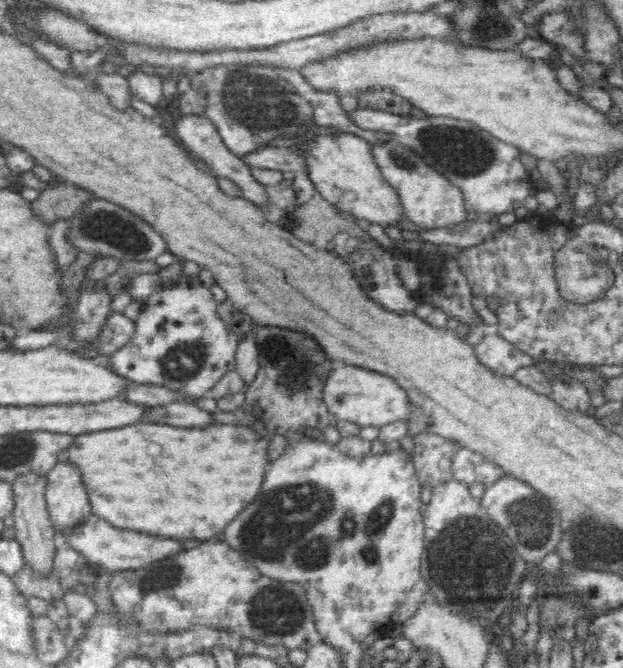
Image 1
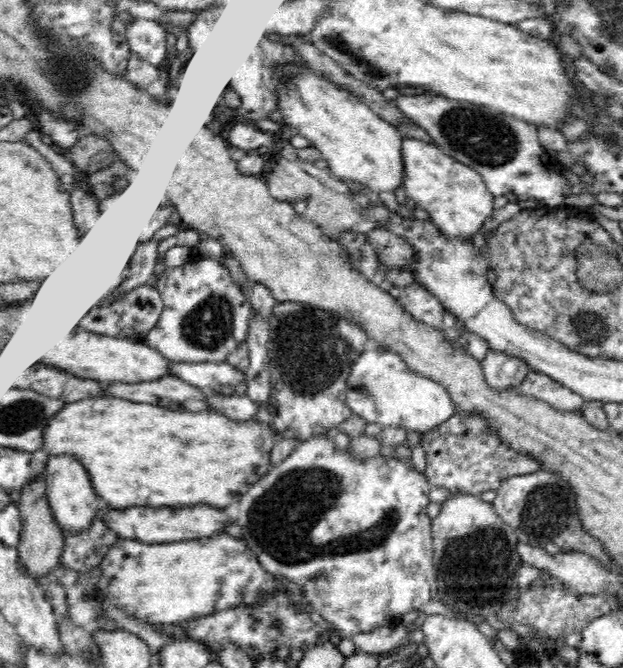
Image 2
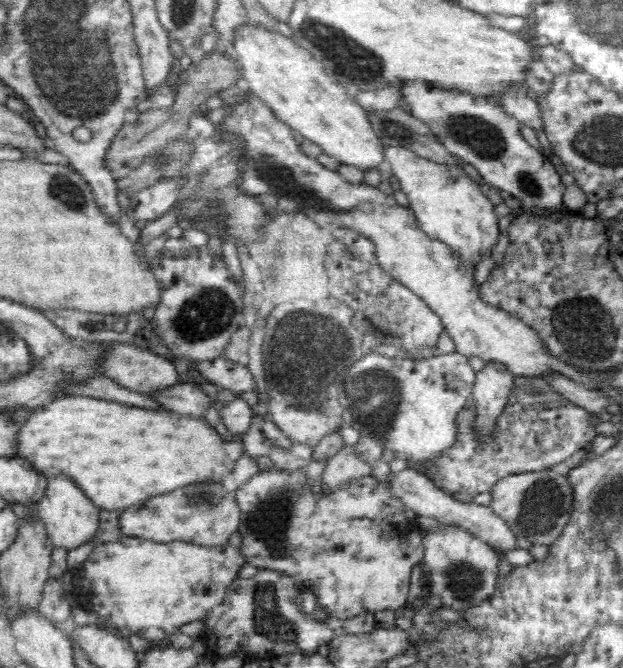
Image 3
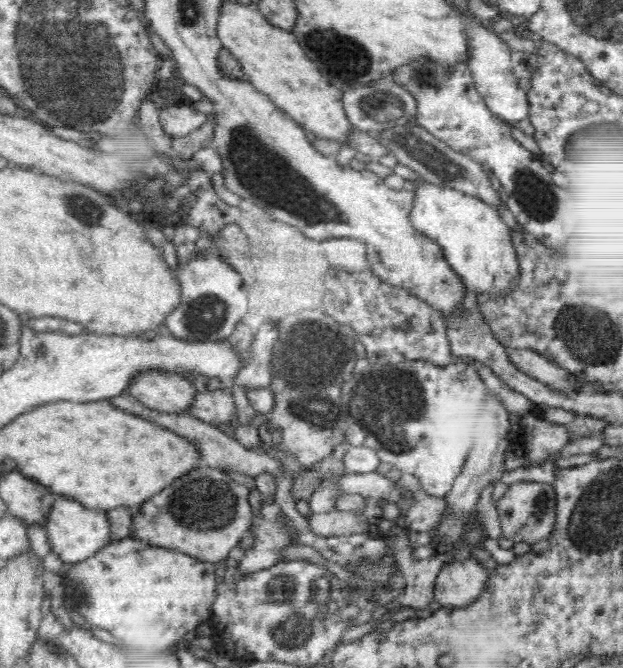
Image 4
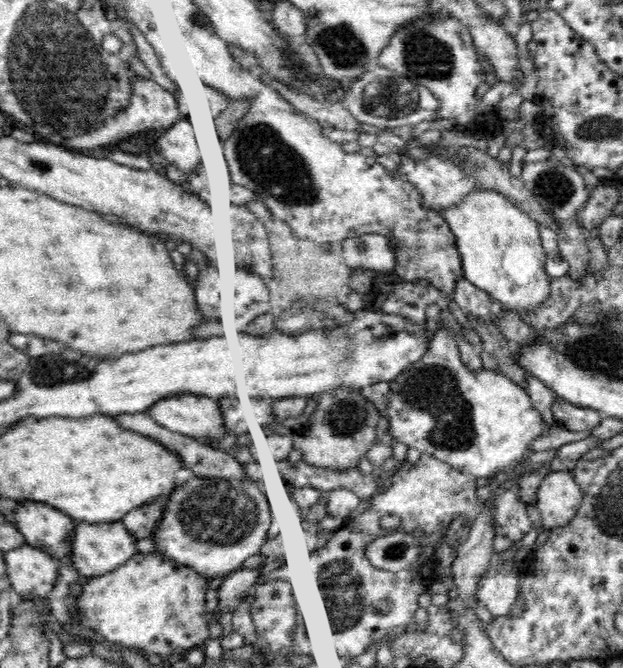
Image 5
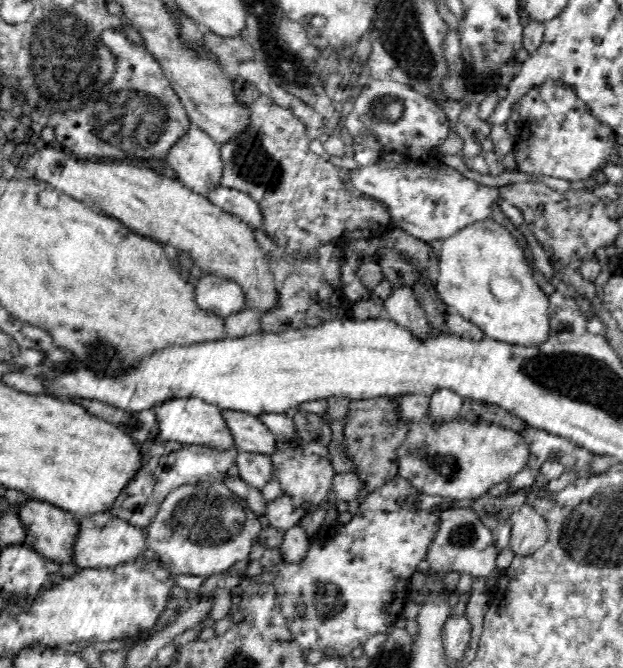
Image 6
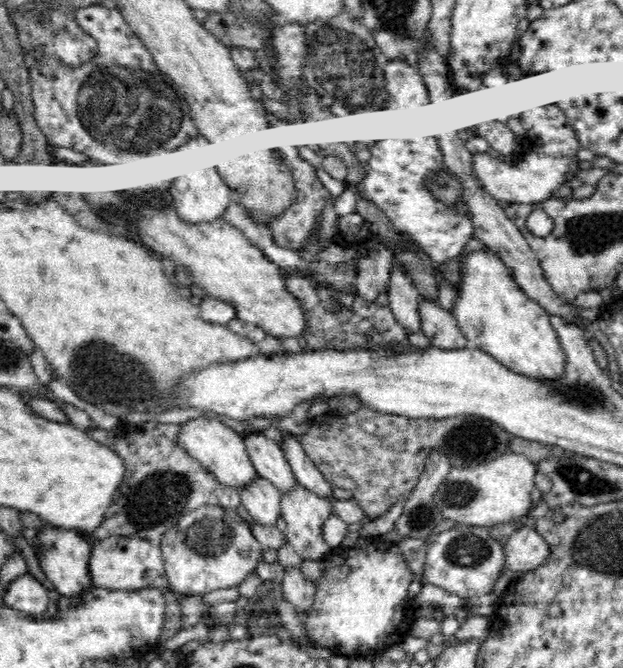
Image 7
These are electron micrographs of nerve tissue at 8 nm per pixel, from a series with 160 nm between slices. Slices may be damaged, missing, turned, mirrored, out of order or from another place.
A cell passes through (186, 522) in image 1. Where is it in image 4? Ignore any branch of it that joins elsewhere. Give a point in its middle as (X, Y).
(109, 460)

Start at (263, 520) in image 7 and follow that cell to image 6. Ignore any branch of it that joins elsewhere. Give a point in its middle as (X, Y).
(255, 469)

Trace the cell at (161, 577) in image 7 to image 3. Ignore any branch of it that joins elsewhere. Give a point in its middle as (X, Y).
(71, 520)

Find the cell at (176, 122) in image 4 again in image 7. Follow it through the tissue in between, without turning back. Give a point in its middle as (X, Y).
(199, 195)

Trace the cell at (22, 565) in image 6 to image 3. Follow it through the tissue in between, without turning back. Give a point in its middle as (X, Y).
(0, 532)

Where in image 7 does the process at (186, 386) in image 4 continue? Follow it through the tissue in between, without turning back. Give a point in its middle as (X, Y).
(216, 447)

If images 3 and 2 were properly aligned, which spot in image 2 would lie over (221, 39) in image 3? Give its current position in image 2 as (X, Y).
(203, 27)

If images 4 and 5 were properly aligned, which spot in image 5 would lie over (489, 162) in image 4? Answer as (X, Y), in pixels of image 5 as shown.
(503, 146)

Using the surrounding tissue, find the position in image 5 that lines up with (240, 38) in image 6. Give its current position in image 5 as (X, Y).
(246, 36)

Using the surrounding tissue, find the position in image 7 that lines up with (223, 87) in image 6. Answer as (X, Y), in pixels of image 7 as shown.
(222, 82)

